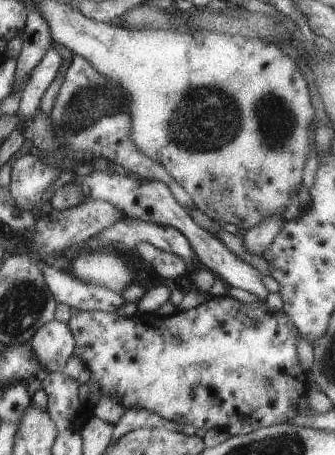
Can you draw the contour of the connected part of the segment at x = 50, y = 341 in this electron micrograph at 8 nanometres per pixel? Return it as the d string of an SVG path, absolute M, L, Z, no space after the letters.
M54 318L48 324L39 326L30 342L35 358L43 362L47 373L64 369L75 351L75 338L71 328L67 323Z

